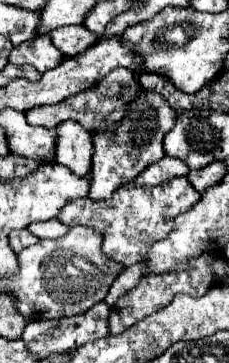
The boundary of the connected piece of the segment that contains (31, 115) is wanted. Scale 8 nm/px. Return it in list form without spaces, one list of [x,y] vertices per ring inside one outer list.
[[[114,69],[98,85],[84,89],[72,97],[66,97],[60,103],[38,105],[34,109],[28,109],[24,115],[26,115],[26,121],[30,125],[40,125],[40,127],[56,127],[62,121],[74,119],[74,121],[82,123],[88,131],[94,133],[96,129],[112,127],[114,123],[118,123],[124,117],[124,105],[136,95],[136,89],[138,89],[138,79],[130,69]]]

